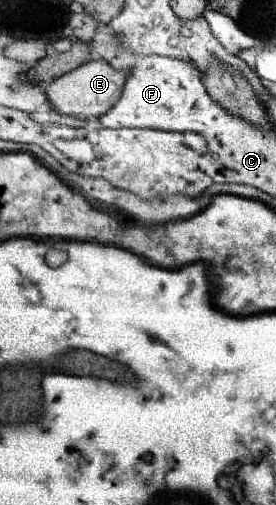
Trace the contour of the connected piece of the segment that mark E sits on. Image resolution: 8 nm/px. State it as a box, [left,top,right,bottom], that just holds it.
[46,59,128,119]

